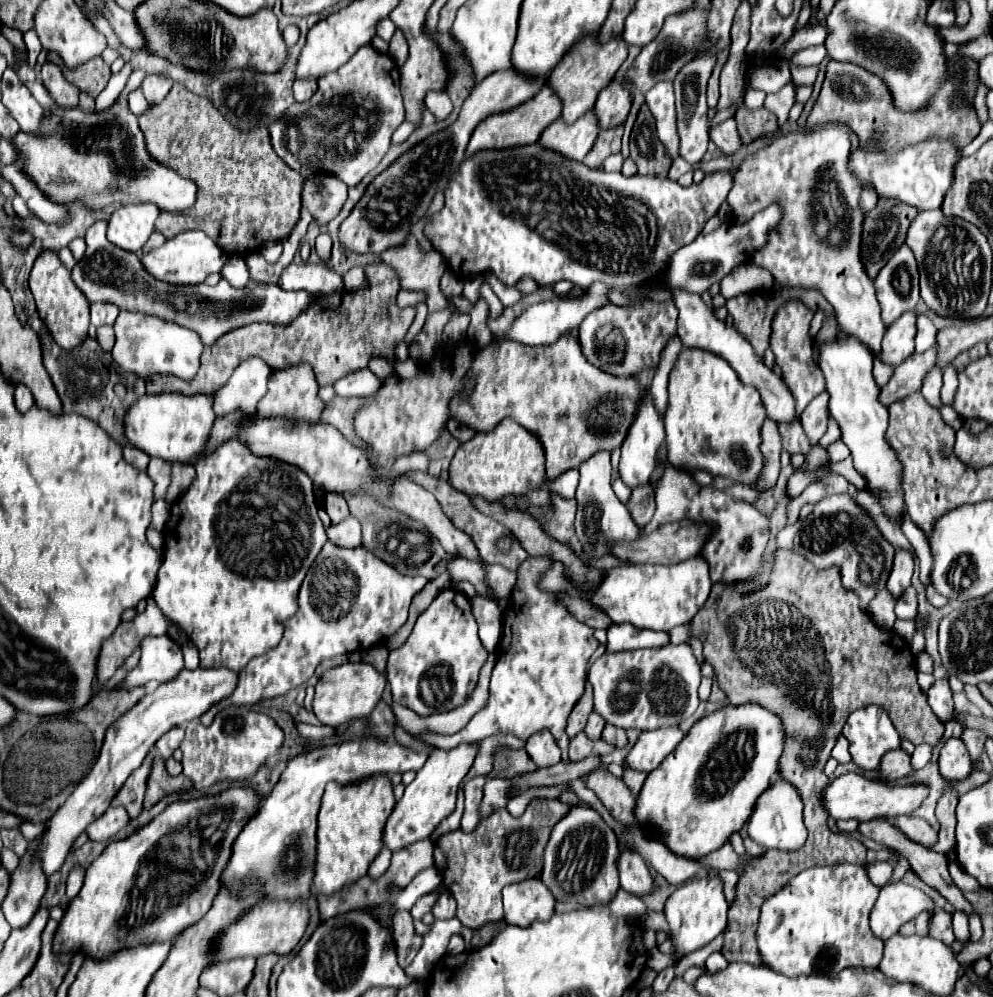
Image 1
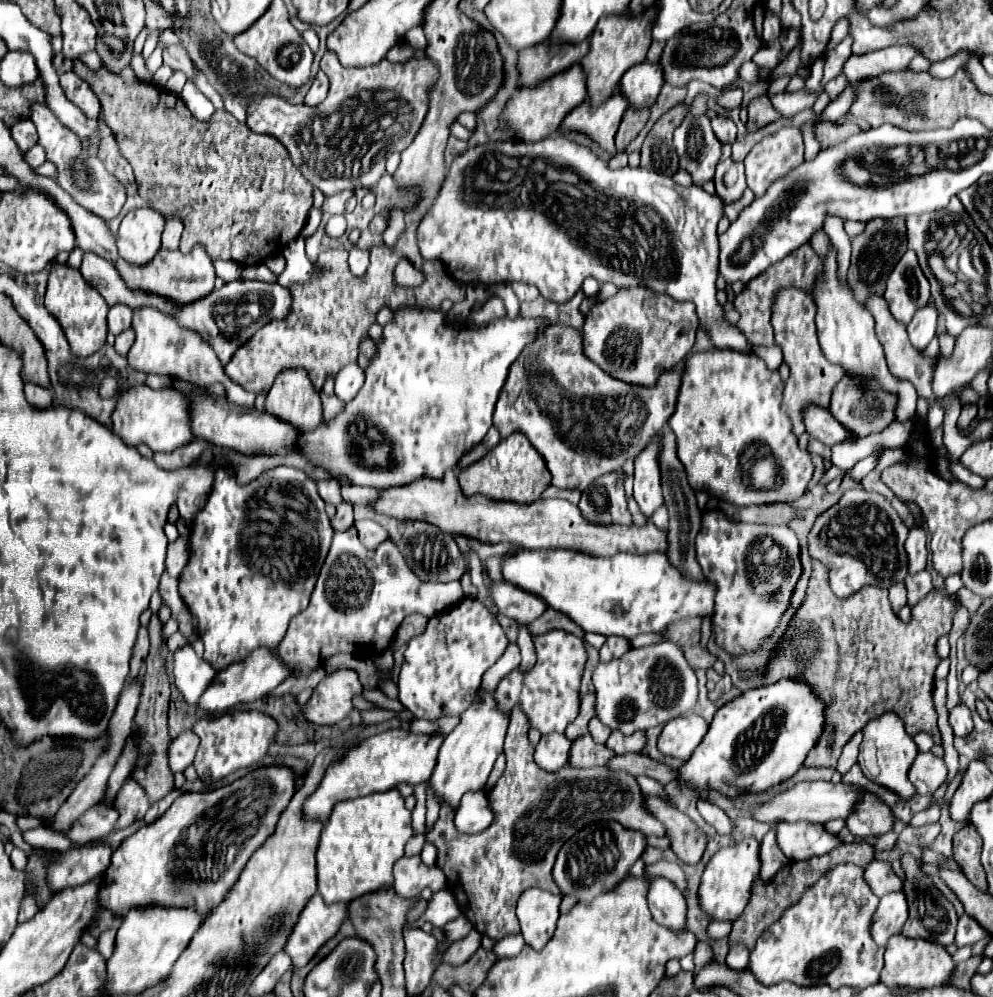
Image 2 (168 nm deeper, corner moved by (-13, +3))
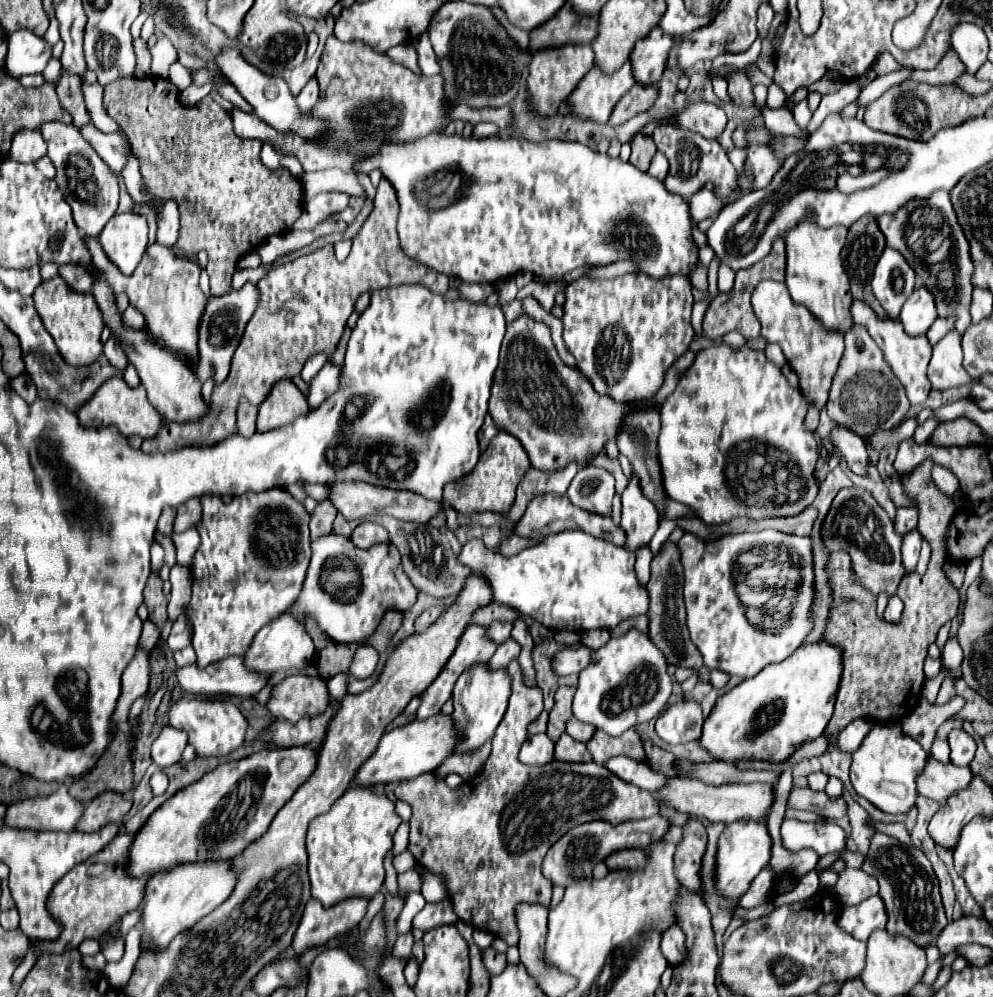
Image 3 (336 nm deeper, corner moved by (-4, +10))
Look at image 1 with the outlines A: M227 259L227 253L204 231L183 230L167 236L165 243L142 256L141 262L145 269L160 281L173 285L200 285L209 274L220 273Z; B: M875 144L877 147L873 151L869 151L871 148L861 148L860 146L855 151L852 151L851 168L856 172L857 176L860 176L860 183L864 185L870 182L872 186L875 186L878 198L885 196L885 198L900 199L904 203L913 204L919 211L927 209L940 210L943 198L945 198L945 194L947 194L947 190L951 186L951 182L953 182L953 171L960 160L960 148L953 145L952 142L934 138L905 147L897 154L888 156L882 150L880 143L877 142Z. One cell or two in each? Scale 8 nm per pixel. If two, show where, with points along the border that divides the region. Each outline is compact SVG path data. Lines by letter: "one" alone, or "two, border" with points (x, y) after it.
A: one
B: one

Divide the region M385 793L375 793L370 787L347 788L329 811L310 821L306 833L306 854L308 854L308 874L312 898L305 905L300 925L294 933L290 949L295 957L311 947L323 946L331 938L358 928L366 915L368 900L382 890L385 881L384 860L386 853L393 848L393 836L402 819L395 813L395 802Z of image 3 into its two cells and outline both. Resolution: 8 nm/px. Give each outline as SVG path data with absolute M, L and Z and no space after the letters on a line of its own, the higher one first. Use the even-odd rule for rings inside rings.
M349 786L329 811L310 821L306 854L311 895L325 907L353 897L370 900L384 888L383 859L393 848L395 830L402 823L401 817L395 813L395 802L386 793L375 793L365 786Z
M353 897L325 907L319 900L311 898L290 945L295 957L311 947L325 945L339 934L357 929L366 915L367 904L365 897Z

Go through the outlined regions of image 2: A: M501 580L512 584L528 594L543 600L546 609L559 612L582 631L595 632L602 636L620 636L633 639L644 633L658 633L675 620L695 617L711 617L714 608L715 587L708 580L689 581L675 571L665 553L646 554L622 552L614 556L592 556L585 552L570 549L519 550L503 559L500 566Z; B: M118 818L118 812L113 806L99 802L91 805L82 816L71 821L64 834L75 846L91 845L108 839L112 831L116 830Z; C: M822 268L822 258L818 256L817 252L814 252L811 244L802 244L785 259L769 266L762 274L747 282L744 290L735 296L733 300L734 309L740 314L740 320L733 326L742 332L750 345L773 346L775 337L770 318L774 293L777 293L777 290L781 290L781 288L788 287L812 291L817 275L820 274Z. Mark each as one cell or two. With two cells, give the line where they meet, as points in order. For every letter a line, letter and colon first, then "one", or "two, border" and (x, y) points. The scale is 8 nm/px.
A: one
B: one
C: one

